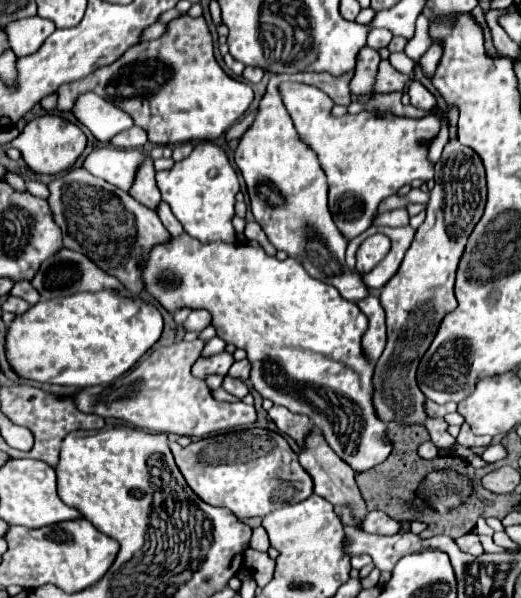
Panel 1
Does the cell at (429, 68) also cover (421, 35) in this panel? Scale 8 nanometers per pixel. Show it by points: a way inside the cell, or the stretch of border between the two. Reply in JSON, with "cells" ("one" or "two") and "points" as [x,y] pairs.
{"cells":"two","points":[[418,63],[418,61],[423,57],[423,54],[425,54],[425,52],[427,52],[427,50],[434,43]]}

